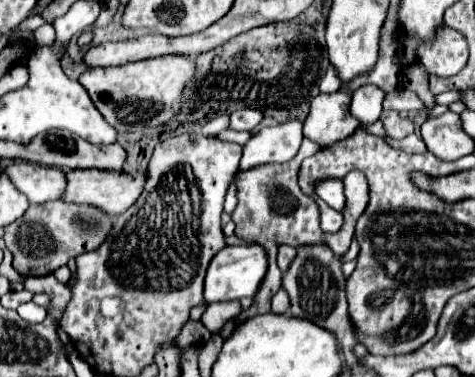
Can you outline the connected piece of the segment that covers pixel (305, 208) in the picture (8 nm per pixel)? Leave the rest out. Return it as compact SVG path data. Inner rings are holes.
M303 139L301 151L299 155L283 165L271 163L271 165L263 165L263 167L255 167L249 171L243 171L237 175L237 197L239 197L239 205L233 211L233 221L237 225L235 235L243 241L255 241L259 245L265 247L267 255L269 255L269 271L265 275L265 281L261 285L261 289L255 295L255 303L243 313L243 317L253 317L253 315L263 315L271 311L271 297L277 293L277 289L281 287L281 271L275 263L275 255L277 255L277 247L281 243L297 247L297 245L305 245L305 243L317 243L323 241L323 231L319 227L319 209L317 205L303 195L297 179L299 179L299 169L301 169L301 161L305 157L311 157L319 151L319 145L315 145L309 139Z

